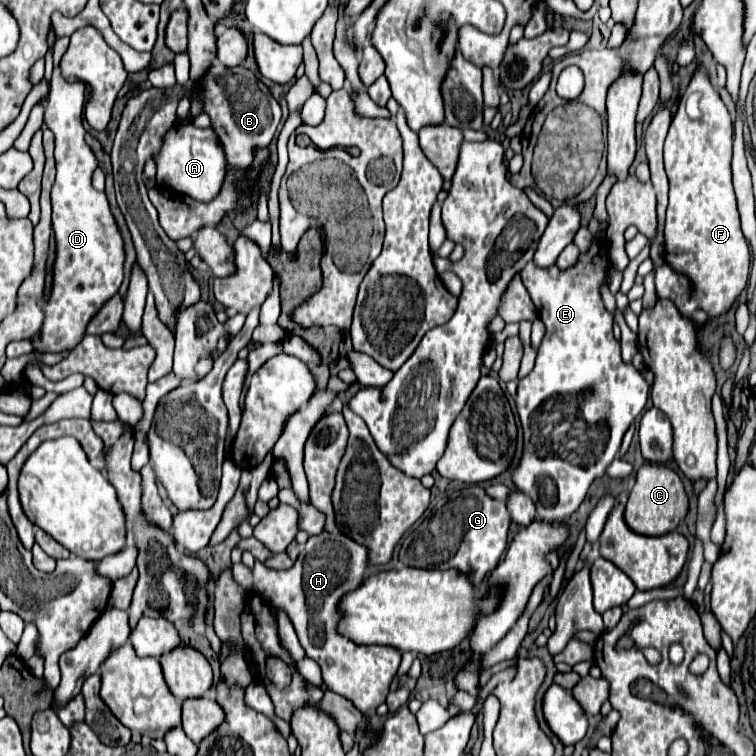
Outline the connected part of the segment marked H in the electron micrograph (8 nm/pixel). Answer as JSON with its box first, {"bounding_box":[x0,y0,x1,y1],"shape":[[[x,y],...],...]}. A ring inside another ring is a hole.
{"bounding_box":[253,533,401,713],"shape":[[[319,533],[307,539],[291,569],[273,571],[259,561],[253,569],[253,591],[265,603],[287,613],[305,655],[321,667],[323,685],[349,699],[363,713],[385,703],[389,683],[401,663],[401,655],[393,647],[355,645],[335,631],[339,621],[337,603],[353,587],[359,587],[365,579],[365,567],[367,549],[363,545],[351,541],[343,533]]]}

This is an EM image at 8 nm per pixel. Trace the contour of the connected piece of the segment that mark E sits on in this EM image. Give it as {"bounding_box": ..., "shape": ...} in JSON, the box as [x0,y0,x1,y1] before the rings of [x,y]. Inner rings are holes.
{"bounding_box":[511,241,649,523],"shape":[[[593,241],[591,249],[585,251],[585,253],[581,253],[581,255],[579,255],[579,261],[577,261],[571,269],[567,269],[567,271],[559,271],[555,265],[549,267],[549,269],[541,269],[541,267],[537,267],[537,265],[533,265],[533,263],[529,263],[529,265],[521,271],[521,279],[523,279],[523,283],[525,283],[525,287],[527,287],[527,291],[529,291],[529,295],[531,295],[535,307],[537,307],[539,319],[541,319],[543,325],[545,325],[545,335],[543,335],[543,341],[541,341],[541,345],[539,345],[539,355],[537,355],[537,361],[535,361],[533,371],[531,371],[527,377],[519,379],[519,385],[517,385],[517,399],[515,399],[515,403],[517,403],[517,413],[519,413],[521,427],[523,427],[523,455],[521,455],[519,465],[511,471],[511,481],[515,483],[515,487],[517,487],[519,491],[527,493],[527,495],[533,499],[533,503],[535,503],[535,507],[537,507],[537,517],[541,517],[543,521],[551,521],[551,523],[553,523],[553,521],[563,521],[563,519],[567,519],[571,513],[575,513],[577,507],[581,505],[581,501],[585,499],[587,489],[589,489],[589,485],[593,483],[593,479],[605,475],[607,465],[613,461],[613,457],[617,455],[617,451],[619,451],[619,447],[621,447],[621,439],[623,439],[625,431],[627,431],[629,425],[635,421],[635,417],[643,411],[643,407],[645,407],[645,403],[647,403],[647,395],[649,395],[649,385],[647,385],[647,381],[643,379],[643,375],[641,375],[633,365],[629,365],[629,363],[625,363],[625,361],[621,359],[619,341],[613,337],[613,315],[605,309],[605,305],[603,305],[601,297],[599,297],[599,285],[605,283],[605,279],[607,279],[607,269],[609,269],[607,245],[605,245],[603,241]],[[555,395],[559,395],[559,397],[571,397],[571,401],[549,401],[549,399],[555,397]]]}

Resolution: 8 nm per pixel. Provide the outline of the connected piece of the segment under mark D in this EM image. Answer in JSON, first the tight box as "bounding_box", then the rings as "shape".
{"bounding_box":[35,69,123,353],"shape":[[[53,69],[51,95],[45,105],[45,125],[55,133],[57,179],[51,191],[53,231],[57,237],[57,259],[53,269],[53,291],[45,305],[45,321],[35,341],[35,351],[57,353],[73,349],[85,337],[85,327],[103,303],[119,291],[123,281],[123,239],[111,215],[105,193],[91,187],[91,175],[97,159],[85,143],[83,127],[85,83],[65,81],[61,69]]]}

